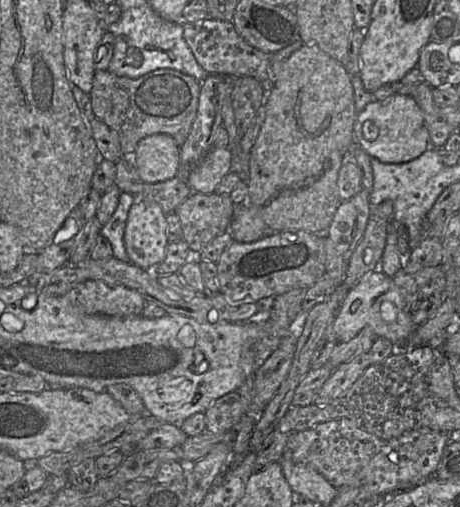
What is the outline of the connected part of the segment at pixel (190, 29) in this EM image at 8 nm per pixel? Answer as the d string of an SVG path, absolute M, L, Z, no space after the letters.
M206 18L198 22L182 23L183 38L198 64L210 75L225 75L235 78L252 77L259 82L271 79L272 54L261 52L238 34L232 21Z

